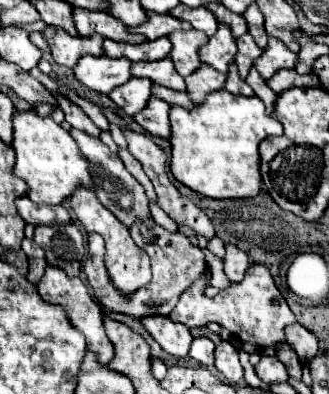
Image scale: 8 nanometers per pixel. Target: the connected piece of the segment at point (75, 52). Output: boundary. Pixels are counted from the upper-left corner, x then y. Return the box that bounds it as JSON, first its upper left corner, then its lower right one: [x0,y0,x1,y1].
[42,27,102,67]

